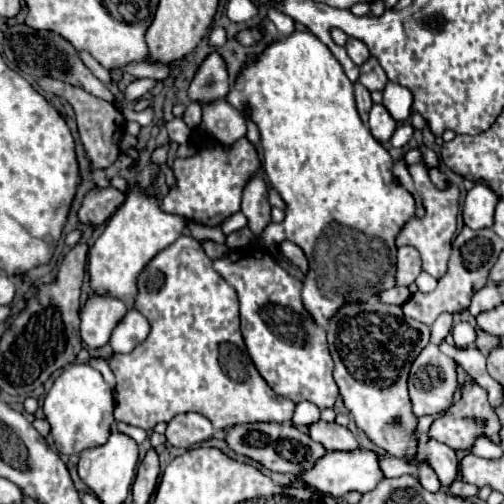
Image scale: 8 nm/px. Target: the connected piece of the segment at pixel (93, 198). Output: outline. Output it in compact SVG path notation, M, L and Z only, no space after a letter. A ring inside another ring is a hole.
M95 189L91 191L79 209L79 219L85 225L103 225L105 219L125 201L125 195L117 189Z

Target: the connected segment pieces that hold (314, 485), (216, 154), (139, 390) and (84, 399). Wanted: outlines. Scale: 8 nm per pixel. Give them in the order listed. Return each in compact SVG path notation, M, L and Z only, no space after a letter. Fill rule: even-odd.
M359 449L359 451L351 451L351 453L347 453L347 451L325 453L321 459L315 461L315 465L311 469L305 469L297 475L299 483L309 485L317 493L331 495L331 497L343 497L349 491L369 493L371 489L375 489L375 485L381 479L383 479L383 475L381 475L381 469L379 469L377 453L369 451L369 449Z
M193 137L193 145L197 147L197 153L193 157L175 157L171 167L175 175L175 185L163 197L159 207L165 213L173 213L189 221L215 227L241 209L243 187L251 177L257 175L257 171L261 169L261 161L255 145L247 137L237 139L229 147L223 147L221 143L205 145L205 141L195 141Z
M179 237L173 245L157 253L151 263L139 275L139 293L135 297L135 309L141 311L151 323L149 337L127 355L115 353L109 367L117 379L119 403L115 407L115 419L129 425L153 431L161 421L171 421L179 413L195 411L207 417L215 429L239 423L291 421L295 401L277 395L267 381L255 369L247 355L241 329L239 329L239 301L235 289L223 281L213 269L213 261L205 255L203 245L193 237Z
M89 363L69 365L63 373L55 379L53 387L45 395L43 401L45 417L51 425L51 435L59 453L73 455L85 449L99 447L107 443L109 431L115 423L113 419L113 395L109 385L103 381L101 373L93 369Z

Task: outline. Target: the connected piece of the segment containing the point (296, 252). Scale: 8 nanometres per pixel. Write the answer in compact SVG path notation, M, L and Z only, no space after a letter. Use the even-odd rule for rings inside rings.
M283 241L283 243L279 243L279 251L281 251L287 259L291 259L303 273L307 273L307 259L303 257L303 251L301 251L295 243Z

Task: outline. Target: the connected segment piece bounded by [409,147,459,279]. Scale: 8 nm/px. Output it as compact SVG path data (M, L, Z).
M421 147L421 155L423 155L423 163L409 165L409 173L413 177L417 195L421 197L421 205L425 207L425 215L421 219L415 219L413 245L421 255L423 271L427 271L435 279L439 279L447 271L447 261L449 261L449 253L451 253L451 239L455 233L455 223L457 223L457 213L459 213L459 189L453 183L447 185L445 189L435 187L433 181L429 179L429 169L437 167L437 163L439 163L437 153L427 149L427 147Z

